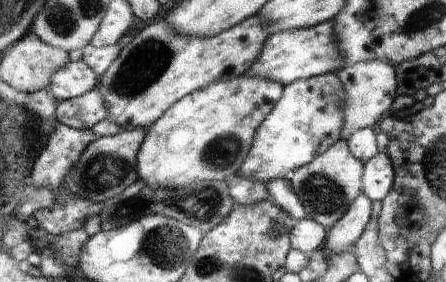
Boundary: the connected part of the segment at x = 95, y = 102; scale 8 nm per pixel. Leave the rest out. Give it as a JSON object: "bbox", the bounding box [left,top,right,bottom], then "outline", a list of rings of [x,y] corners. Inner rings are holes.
{"bbox":[58,87,110,129],"outline":[[[96,87],[86,96],[61,102],[58,120],[75,129],[93,129],[110,118],[110,109],[102,88]]]}

